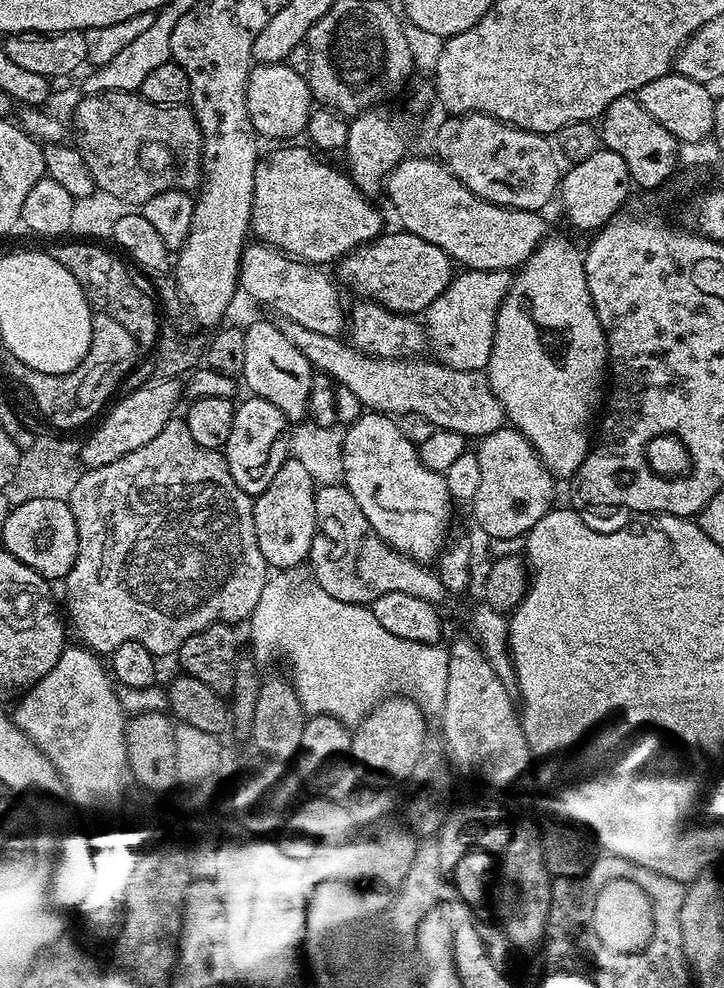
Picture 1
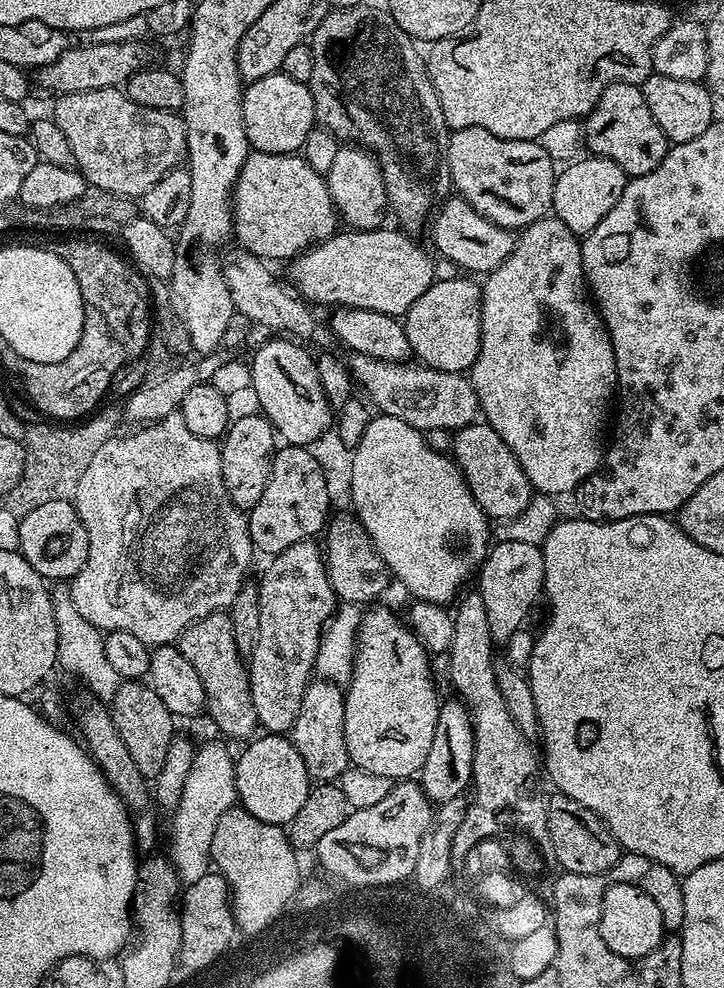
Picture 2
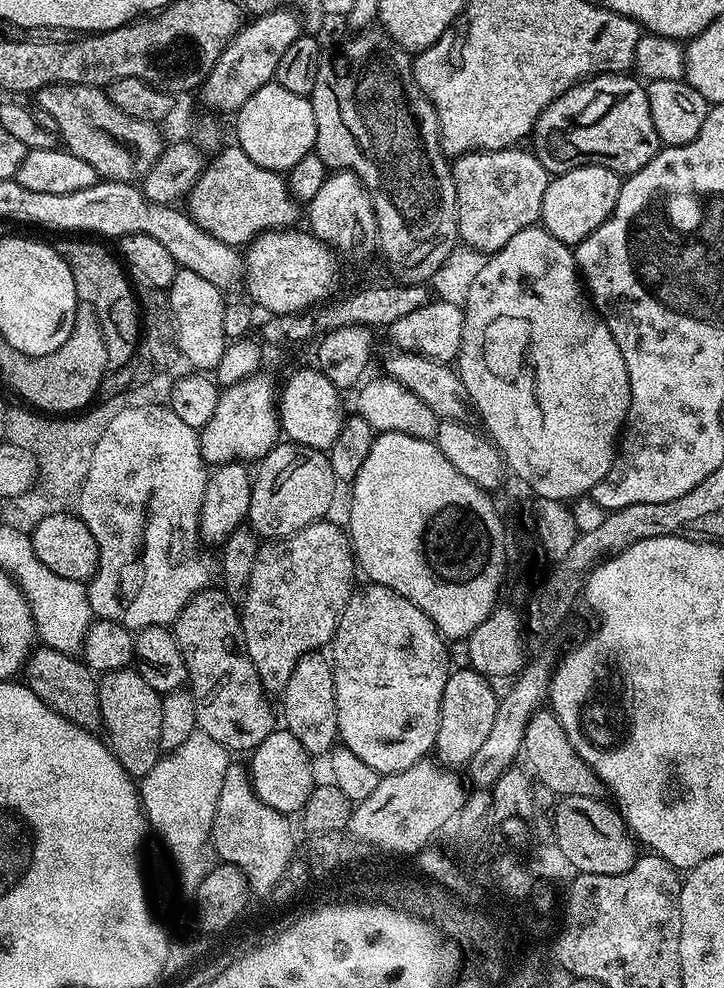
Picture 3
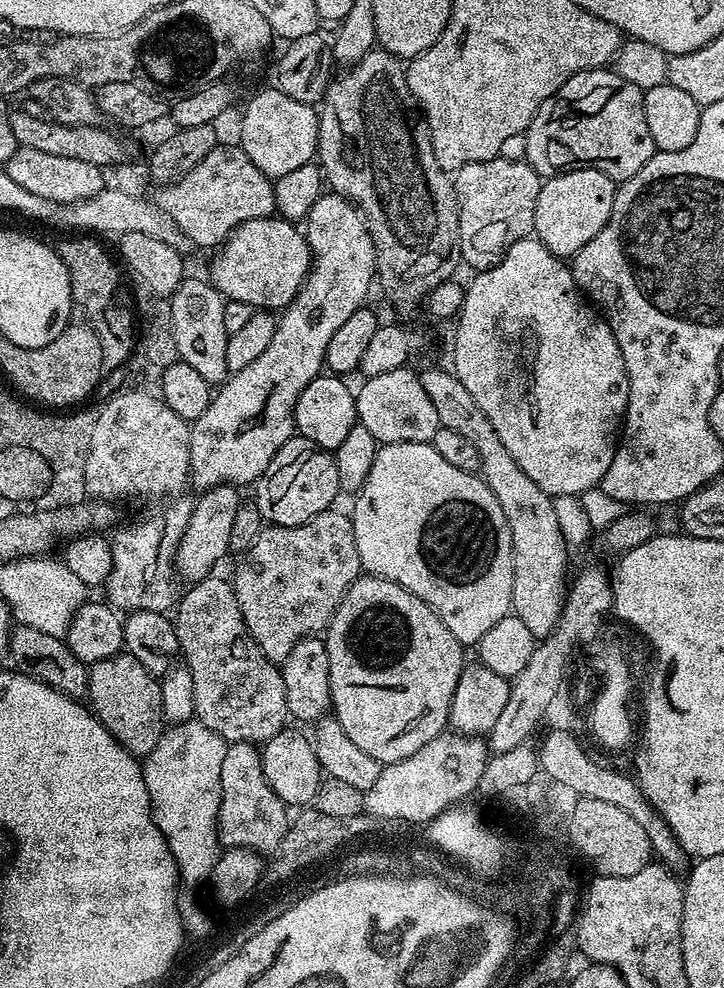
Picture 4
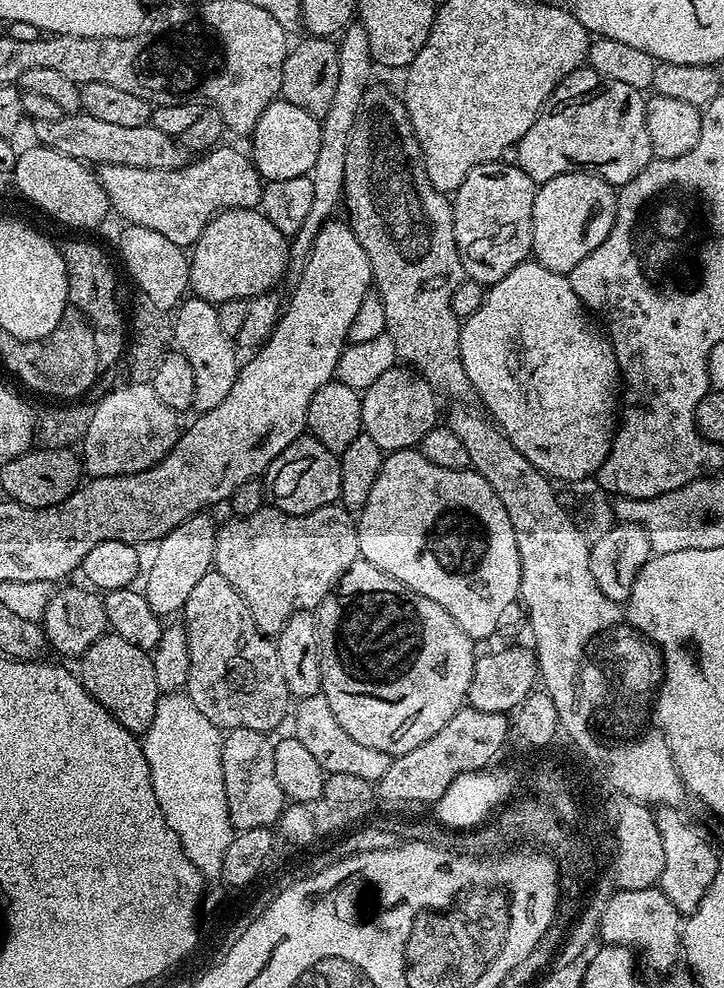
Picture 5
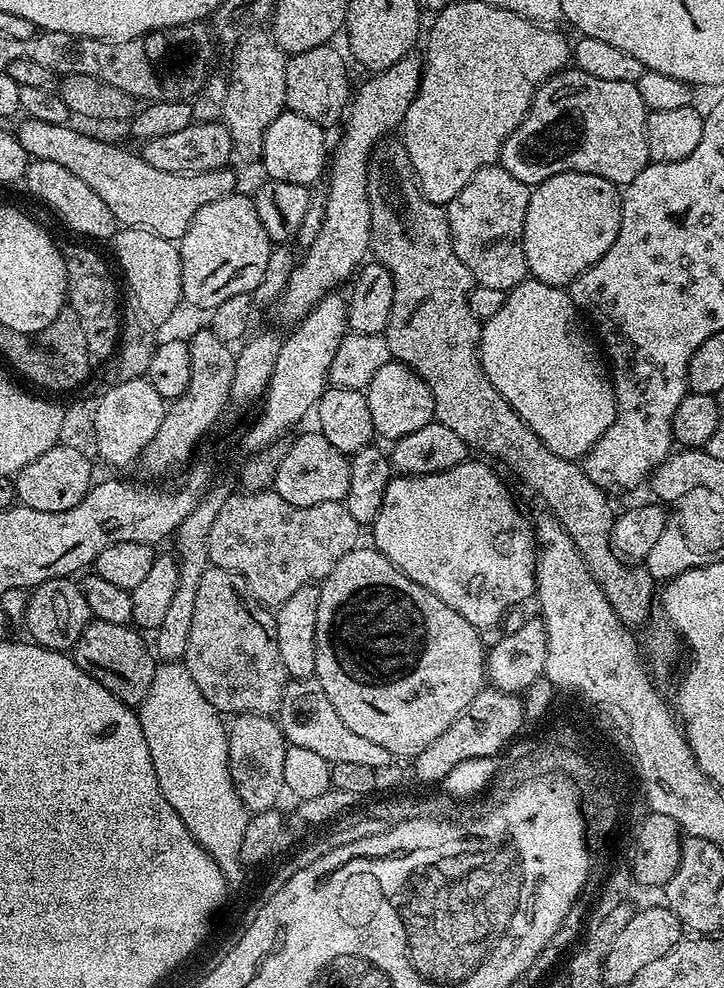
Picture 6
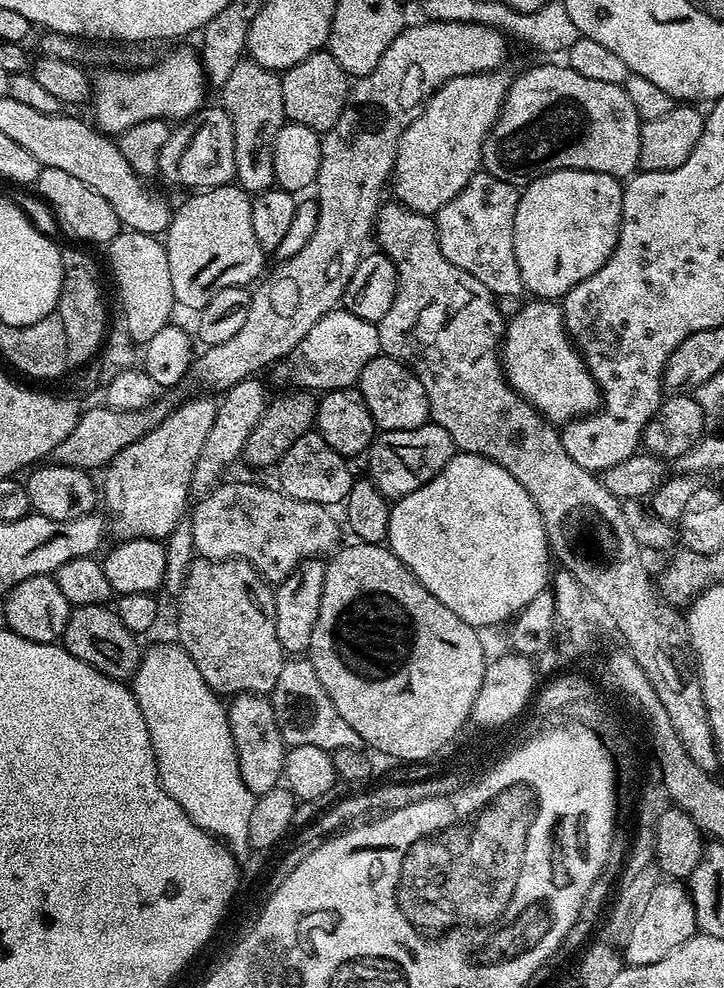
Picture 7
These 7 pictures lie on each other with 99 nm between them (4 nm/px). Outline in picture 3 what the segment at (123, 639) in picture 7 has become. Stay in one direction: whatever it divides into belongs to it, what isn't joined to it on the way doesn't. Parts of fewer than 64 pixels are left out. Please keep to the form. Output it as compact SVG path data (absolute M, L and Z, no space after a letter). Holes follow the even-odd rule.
M135 667L119 668L105 672L99 677L100 705L104 718L103 729L108 732L107 743L118 762L129 776L142 778L154 770L160 761L160 739L162 738L162 696L142 678Z

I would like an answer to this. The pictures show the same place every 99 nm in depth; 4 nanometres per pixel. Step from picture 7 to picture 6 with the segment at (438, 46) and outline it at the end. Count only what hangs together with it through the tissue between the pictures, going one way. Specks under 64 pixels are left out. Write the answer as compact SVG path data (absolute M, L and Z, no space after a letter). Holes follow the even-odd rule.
M419 55L403 56L394 66L375 73L360 89L355 89L346 115L342 120L344 133L336 148L331 149L330 163L326 168L328 193L323 193L325 217L322 228L312 245L306 248L304 257L299 257L298 266L293 267L284 295L276 301L274 311L287 326L300 323L307 312L329 292L339 289L340 283L351 281L365 263L370 252L370 204L368 202L368 162L376 145L404 123L404 115L415 98L420 85L422 60Z

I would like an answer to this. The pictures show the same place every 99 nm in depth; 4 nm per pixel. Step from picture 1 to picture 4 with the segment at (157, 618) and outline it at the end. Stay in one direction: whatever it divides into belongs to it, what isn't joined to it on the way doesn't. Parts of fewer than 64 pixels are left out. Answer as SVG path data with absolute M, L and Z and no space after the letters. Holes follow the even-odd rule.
M120 392L100 408L98 423L90 437L90 450L86 454L85 493L100 502L141 500L144 503L140 508L140 516L134 517L125 528L117 527L111 533L113 536L110 536L112 569L106 581L106 600L121 613L138 610L167 613L177 603L176 547L190 522L194 503L193 497L184 496L184 491L190 488L189 431L189 421L178 418L178 414L174 414L174 410L170 410L170 406L166 406L159 395L153 393L151 396L148 392Z

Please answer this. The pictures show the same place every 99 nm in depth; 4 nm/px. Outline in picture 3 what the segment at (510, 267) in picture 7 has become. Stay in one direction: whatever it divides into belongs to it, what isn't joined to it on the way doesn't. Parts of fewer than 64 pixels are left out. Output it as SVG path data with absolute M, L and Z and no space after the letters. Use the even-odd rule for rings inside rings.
M513 146L499 148L493 152L475 150L465 152L463 156L451 161L452 177L456 183L456 227L458 236L467 247L483 254L497 252L518 230L531 228L540 220L542 198L546 194L546 186L550 173L544 169L535 151L523 152L523 147Z

